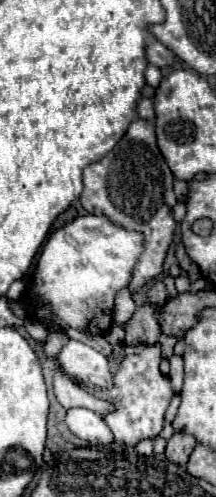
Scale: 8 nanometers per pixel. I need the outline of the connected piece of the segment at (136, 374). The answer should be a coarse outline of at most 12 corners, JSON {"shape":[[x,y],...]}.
{"shape":[[160,344],[122,348],[104,416],[116,442],[156,438],[172,400]]}

